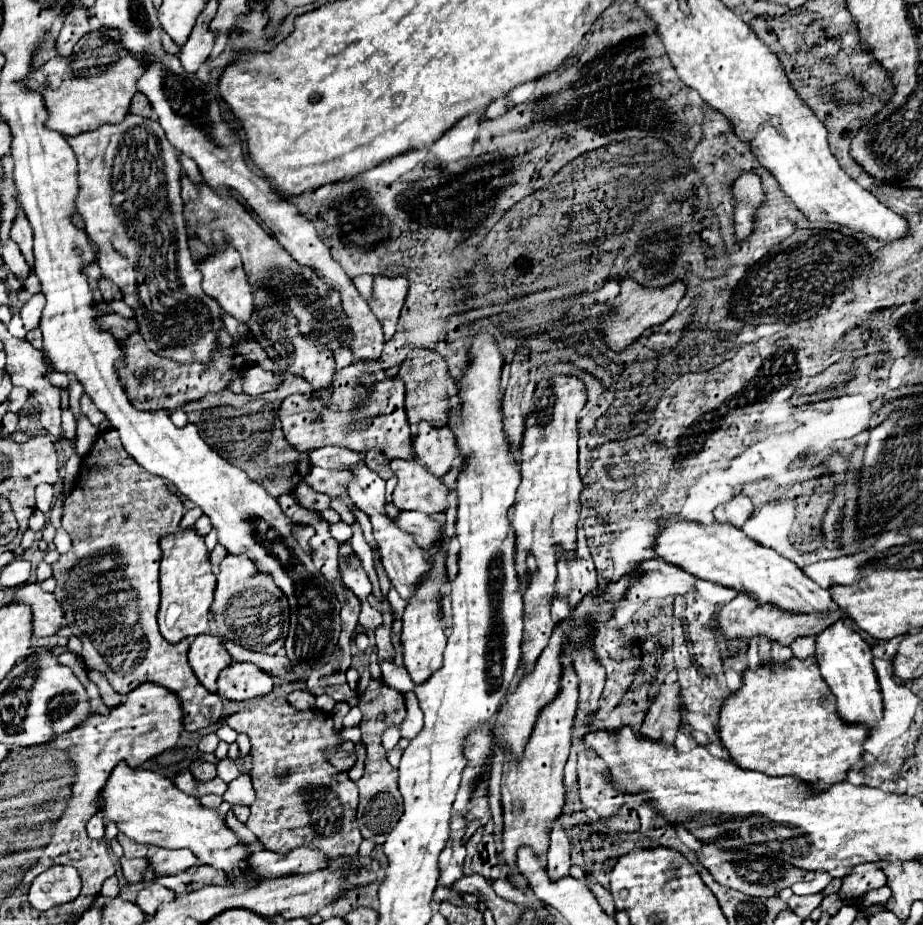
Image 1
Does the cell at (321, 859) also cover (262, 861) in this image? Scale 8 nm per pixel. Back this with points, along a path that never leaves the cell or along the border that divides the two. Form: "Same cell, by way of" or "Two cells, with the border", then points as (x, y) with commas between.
Same cell, by way of (302, 858), (277, 867)

